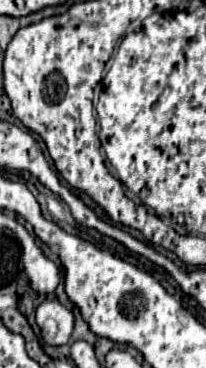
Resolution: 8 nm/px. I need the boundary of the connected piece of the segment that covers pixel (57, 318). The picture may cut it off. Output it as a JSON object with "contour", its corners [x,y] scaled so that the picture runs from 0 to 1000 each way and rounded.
{"contour":[[[262,802],[233,807],[175,840],[175,878],[204,899],[204,921],[243,938],[311,938],[359,894],[359,851],[311,834]]]}

